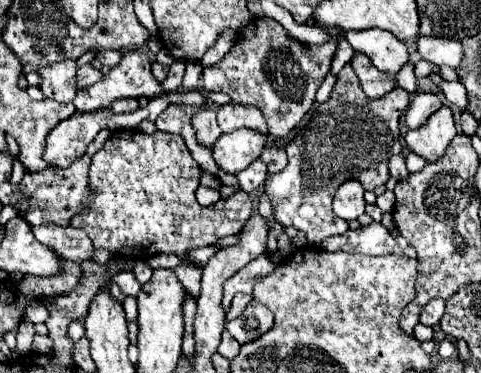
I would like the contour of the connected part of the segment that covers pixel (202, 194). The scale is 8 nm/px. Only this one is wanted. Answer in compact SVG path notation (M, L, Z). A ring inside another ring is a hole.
M200 186L196 190L196 198L198 198L198 202L218 202L220 200L220 192L218 190L212 190L212 188Z

